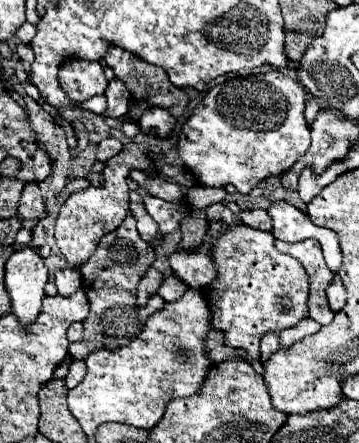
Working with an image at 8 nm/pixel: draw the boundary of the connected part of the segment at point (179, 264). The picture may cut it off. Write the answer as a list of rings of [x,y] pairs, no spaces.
[[[210,222],[210,228],[206,232],[204,244],[200,246],[200,250],[194,252],[178,252],[172,256],[172,270],[174,274],[186,282],[190,288],[202,288],[206,284],[210,284],[216,278],[214,272],[214,264],[212,264],[212,256],[210,256],[210,240],[216,232],[224,230],[226,224],[224,222]]]

